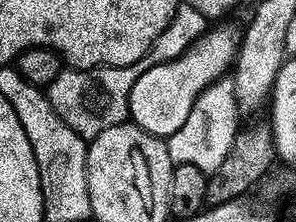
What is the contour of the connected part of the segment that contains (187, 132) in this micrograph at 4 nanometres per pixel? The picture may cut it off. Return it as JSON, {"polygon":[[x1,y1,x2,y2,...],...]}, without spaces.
{"polygon":[[226,75,212,81,195,99,191,107,191,115,183,122,183,127,167,138,169,157,174,165,190,165,199,167,207,175,219,171,223,159,227,159,227,151,231,151,231,143,235,143,235,135,239,128,239,114,235,87,232,76]]}

